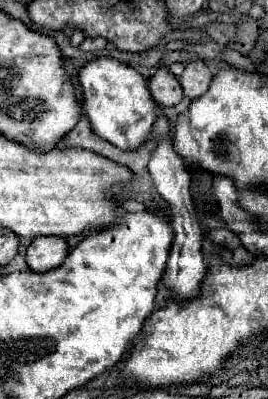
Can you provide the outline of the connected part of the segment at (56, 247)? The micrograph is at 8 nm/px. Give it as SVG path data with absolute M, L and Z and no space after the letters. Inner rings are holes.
M35 237L33 243L27 247L25 259L31 271L47 273L59 267L65 257L69 255L69 247L63 237Z

